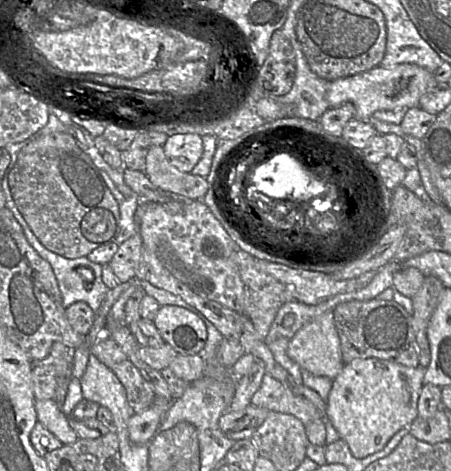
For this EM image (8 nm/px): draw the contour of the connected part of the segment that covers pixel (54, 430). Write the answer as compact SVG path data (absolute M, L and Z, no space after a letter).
M54 399L36 400L35 408L38 422L47 428L63 445L76 442L79 438Z

